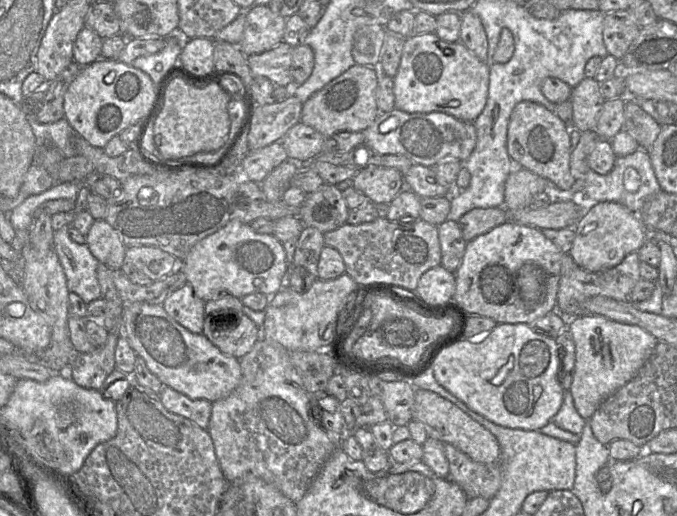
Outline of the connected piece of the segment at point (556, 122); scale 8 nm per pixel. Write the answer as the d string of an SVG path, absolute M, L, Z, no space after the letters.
M521 101L516 104L508 124L507 151L515 165L550 180L559 189L569 190L575 181L570 168L569 127L556 113L539 103Z

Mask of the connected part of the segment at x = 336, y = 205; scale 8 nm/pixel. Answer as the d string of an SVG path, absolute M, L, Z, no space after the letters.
M324 183L315 192L307 194L298 218L305 227L327 233L347 223L349 211L342 191L336 185Z

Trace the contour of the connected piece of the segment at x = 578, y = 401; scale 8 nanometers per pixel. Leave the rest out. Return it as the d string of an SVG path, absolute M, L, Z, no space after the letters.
M586 314L567 320L575 345L575 363L570 393L579 415L589 420L601 402L627 384L652 354L657 340L643 328Z

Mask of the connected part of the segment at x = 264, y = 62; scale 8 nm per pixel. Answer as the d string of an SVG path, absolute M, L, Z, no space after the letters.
M281 42L266 52L249 56L247 62L251 73L267 78L275 86L292 87L292 49L287 43Z

